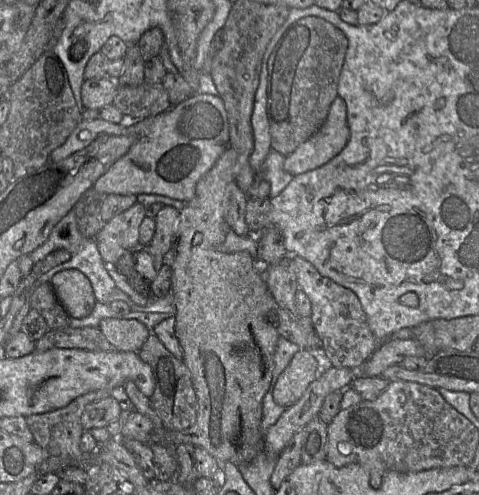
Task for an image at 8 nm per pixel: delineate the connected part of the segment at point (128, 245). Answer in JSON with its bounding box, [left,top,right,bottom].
[94,203,146,266]

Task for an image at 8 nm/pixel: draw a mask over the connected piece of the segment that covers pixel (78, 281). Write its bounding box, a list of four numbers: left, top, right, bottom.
[50,269,97,318]

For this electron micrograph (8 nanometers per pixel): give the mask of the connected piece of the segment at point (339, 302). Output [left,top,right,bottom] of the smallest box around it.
[288,256,378,368]

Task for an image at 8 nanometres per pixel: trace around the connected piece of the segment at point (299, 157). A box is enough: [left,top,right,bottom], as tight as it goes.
[283,96,349,176]

